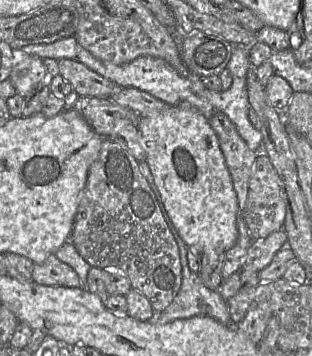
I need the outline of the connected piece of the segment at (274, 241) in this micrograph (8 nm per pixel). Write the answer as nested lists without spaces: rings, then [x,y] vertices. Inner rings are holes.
[[[284,230],[271,233],[265,238],[254,239],[242,266],[245,271],[261,272],[287,241]]]

